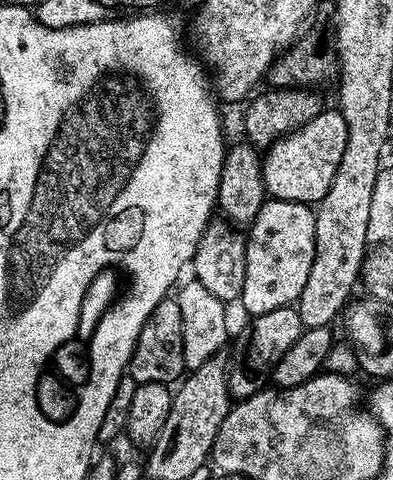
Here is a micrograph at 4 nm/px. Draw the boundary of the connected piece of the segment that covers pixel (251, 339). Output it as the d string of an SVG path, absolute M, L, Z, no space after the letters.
M295 307L266 310L266 314L251 317L248 329L240 336L232 357L227 357L228 365L228 394L233 401L239 402L250 398L256 392L263 392L269 383L273 366L279 361L286 350L297 342L305 332L305 326L300 321L300 315Z

